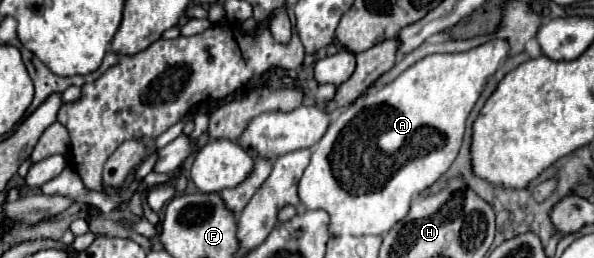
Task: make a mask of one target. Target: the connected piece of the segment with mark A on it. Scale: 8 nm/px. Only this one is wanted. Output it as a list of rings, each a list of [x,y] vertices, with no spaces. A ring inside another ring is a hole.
[[[492,39],[492,41],[484,43],[484,45],[478,45],[478,47],[470,49],[470,51],[462,51],[462,53],[434,53],[434,55],[426,55],[418,63],[410,65],[392,83],[388,83],[384,87],[378,87],[374,93],[370,93],[366,97],[358,97],[356,103],[348,105],[338,117],[334,117],[334,121],[330,123],[326,135],[314,145],[310,165],[304,169],[304,175],[302,175],[300,187],[298,187],[298,195],[302,199],[302,205],[306,209],[324,209],[330,215],[330,233],[332,235],[384,235],[384,233],[388,233],[400,219],[406,217],[406,213],[410,209],[412,197],[420,195],[434,181],[438,181],[438,177],[442,173],[446,173],[448,167],[452,165],[452,161],[456,159],[456,155],[458,155],[458,151],[462,147],[462,139],[464,139],[464,131],[466,131],[466,119],[468,119],[470,111],[474,109],[474,105],[476,105],[484,85],[488,83],[488,79],[498,71],[502,61],[508,57],[508,51],[510,51],[508,39]]]

